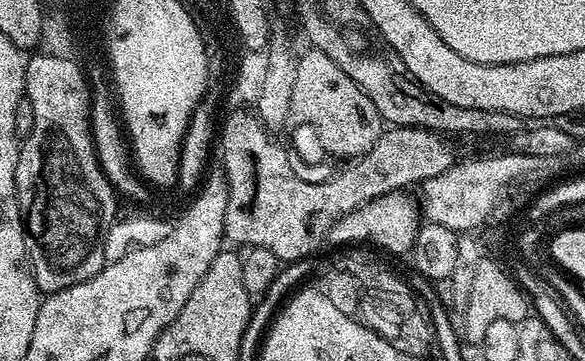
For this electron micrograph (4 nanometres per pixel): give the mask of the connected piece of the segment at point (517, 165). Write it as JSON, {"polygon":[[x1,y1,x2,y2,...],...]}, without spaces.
{"polygon":[[516,151,499,153,496,157,477,157,473,161,458,160,449,171,423,182,422,216,427,221,441,223,441,227,449,227,456,235,470,234,471,228,483,226,490,208,500,204,503,189,514,181,543,181,554,175,558,165,561,165,560,158,539,158]]}

